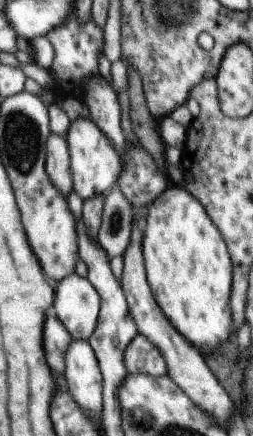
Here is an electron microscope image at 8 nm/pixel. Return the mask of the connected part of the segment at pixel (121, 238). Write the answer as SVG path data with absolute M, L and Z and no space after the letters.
M115 186L106 193L97 242L111 257L122 257L131 239L133 206Z

